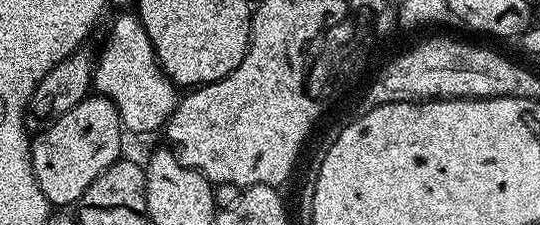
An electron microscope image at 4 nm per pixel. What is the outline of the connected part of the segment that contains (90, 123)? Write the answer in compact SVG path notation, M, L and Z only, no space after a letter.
M98 93L88 94L69 113L52 119L46 127L42 128L31 139L31 164L33 173L37 177L37 185L41 193L45 193L48 203L55 209L67 209L67 206L78 204L79 198L93 185L93 181L101 174L110 163L120 158L123 147L123 135L125 136L124 120L119 118L119 111L111 99Z

